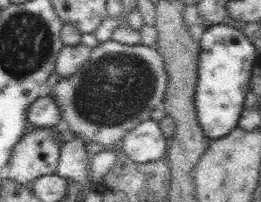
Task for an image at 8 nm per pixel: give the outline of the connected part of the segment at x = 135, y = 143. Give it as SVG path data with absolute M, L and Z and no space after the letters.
M147 120L127 132L114 149L125 151L125 155L137 163L149 163L164 159L168 146L169 139L158 122Z

